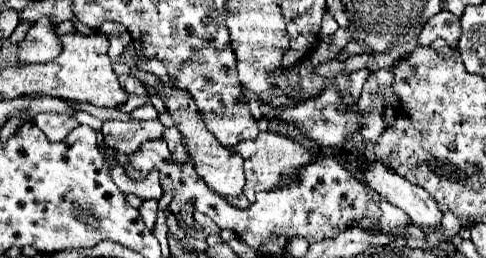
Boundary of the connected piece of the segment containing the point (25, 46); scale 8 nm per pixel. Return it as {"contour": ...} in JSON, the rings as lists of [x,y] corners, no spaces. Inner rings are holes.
{"contour":[[[53,17],[37,19],[27,37],[19,43],[19,61],[21,63],[47,63],[61,53],[59,33],[55,31]]]}

